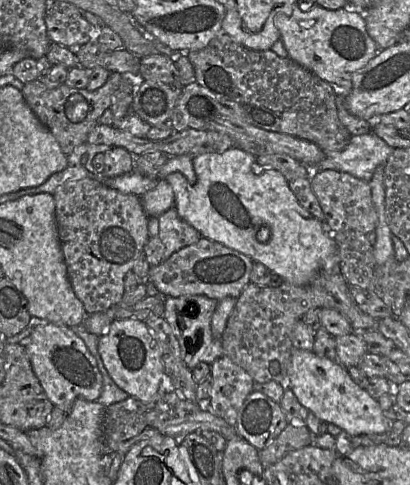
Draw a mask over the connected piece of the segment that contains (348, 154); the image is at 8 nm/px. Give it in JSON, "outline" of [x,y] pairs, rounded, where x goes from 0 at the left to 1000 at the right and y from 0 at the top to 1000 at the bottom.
{"outline":[[[912,272],[856,280],[832,311],[793,313],[790,328],[759,351],[822,351],[900,375],[924,342],[939,342],[961,305]]]}

